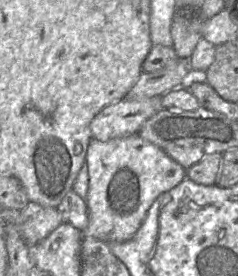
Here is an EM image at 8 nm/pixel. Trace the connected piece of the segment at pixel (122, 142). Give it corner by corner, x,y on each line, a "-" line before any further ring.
138,134
107,142
92,139
85,162
89,173
86,198
89,223
83,235
105,243
120,243
131,239
139,230
156,198
187,177
185,168

